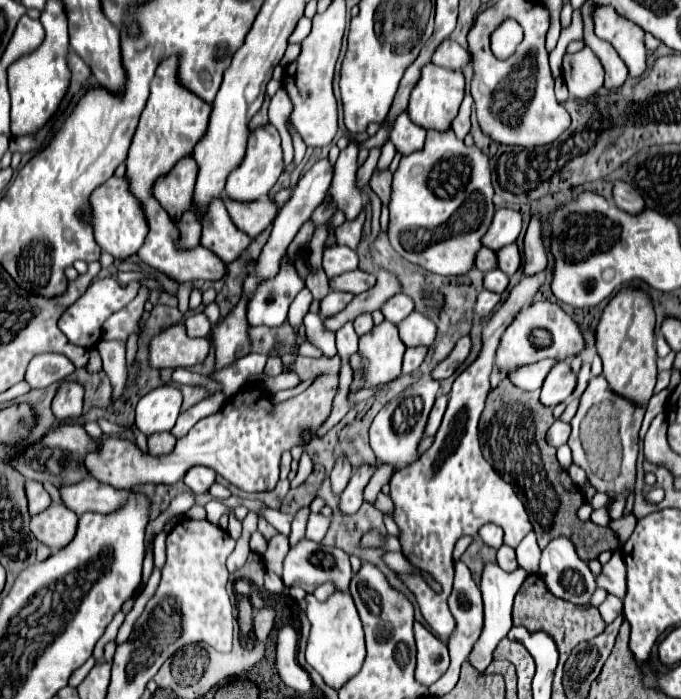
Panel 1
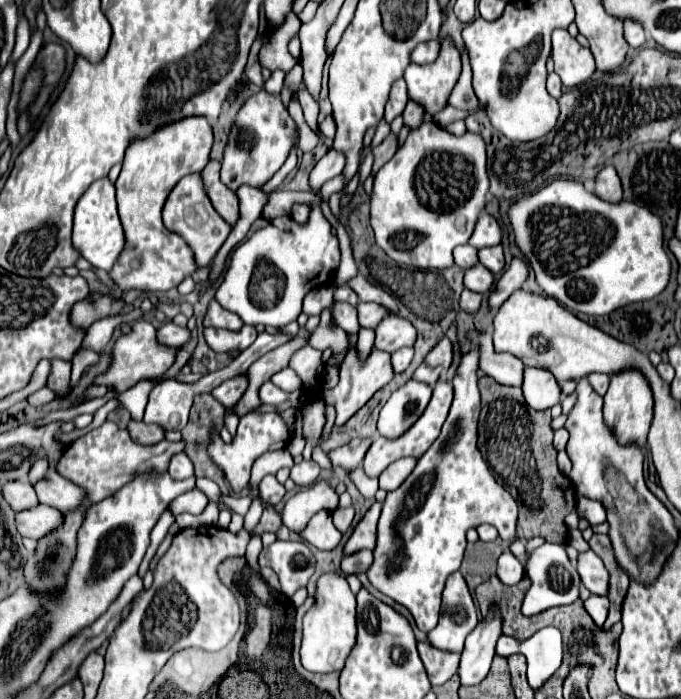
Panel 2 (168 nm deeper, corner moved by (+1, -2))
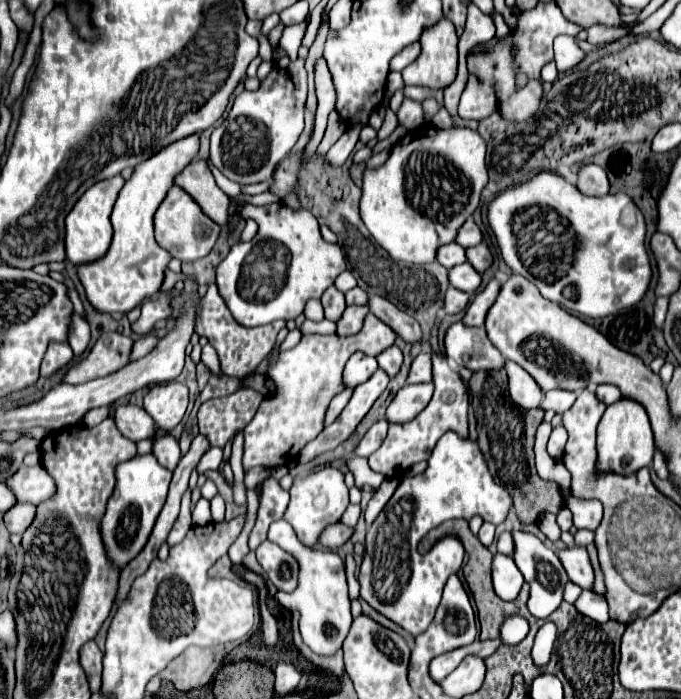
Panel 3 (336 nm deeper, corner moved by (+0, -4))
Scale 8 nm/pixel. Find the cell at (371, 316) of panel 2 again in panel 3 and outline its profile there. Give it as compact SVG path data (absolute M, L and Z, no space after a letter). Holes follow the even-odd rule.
M362 305L362 307L348 307L344 311L344 317L338 321L338 335L344 337L344 335L354 335L356 331L360 331L360 327L364 325L364 315L368 315L368 307Z

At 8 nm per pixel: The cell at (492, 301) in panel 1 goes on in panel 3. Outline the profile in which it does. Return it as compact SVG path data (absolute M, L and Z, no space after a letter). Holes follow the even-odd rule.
M450 287L446 291L446 297L444 297L444 309L446 309L446 313L452 313L452 315L460 313L460 311L464 311L468 307L468 303L470 303L470 295L468 293L458 291L454 287Z

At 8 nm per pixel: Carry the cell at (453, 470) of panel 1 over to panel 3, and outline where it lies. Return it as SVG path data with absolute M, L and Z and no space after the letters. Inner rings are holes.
M449 430L436 443L436 447L428 459L426 471L420 475L414 475L414 477L402 479L398 489L394 491L392 499L386 503L384 511L380 511L380 515L368 529L366 553L364 553L360 575L358 575L360 597L366 599L376 611L380 611L388 619L392 619L394 623L404 627L408 633L412 633L412 635L424 633L434 619L446 579L452 573L458 573L464 563L464 545L460 543L460 539L456 535L446 535L446 537L438 539L428 553L422 555L418 551L418 543L422 541L422 537L430 529L438 527L440 523L444 523L448 519L466 519L468 521L468 519L480 515L484 521L500 525L506 519L510 509L512 509L510 493L504 487L494 483L494 479L486 467L484 455L480 453L476 441L472 441L470 437L456 437L454 431Z

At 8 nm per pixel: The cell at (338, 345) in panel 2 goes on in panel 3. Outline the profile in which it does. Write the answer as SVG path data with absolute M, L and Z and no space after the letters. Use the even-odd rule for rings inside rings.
M170 381L160 383L148 391L144 397L144 409L150 417L154 417L156 425L164 431L172 431L184 417L188 407L188 387Z

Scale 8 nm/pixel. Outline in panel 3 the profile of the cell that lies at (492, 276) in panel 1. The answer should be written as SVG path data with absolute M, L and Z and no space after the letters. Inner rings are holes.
M462 263L450 269L450 285L460 291L474 295L480 283L482 283L482 275L470 263Z

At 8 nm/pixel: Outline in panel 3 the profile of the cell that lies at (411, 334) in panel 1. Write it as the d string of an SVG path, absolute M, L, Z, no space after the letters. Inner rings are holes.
M368 313L362 331L356 335L304 335L296 347L284 351L268 369L268 375L278 387L276 395L264 399L254 419L244 427L244 471L250 471L256 465L268 469L288 465L300 453L300 449L322 431L322 421L330 399L344 389L342 369L350 355L356 351L380 355L392 347L396 339L398 335L386 323Z

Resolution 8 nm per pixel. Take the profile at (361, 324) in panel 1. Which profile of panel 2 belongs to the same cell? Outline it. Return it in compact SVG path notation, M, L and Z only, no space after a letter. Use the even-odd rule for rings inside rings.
M335 301L331 307L331 315L335 317L335 325L341 327L347 333L359 333L359 323L357 323L357 307Z

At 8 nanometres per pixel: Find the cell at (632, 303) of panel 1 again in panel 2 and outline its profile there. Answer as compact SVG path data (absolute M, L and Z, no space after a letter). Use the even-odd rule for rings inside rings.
M623 373L611 377L611 385L603 405L603 419L609 431L619 441L619 445L629 445L629 443L635 443L637 447L647 445L647 433L653 419L653 397L651 397L651 387L647 385L641 373Z

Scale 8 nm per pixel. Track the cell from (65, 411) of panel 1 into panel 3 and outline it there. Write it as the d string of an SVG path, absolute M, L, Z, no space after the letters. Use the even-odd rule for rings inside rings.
M50 343L48 351L44 355L42 367L40 367L40 375L42 377L54 375L62 367L66 367L72 361L72 357L74 357L74 353L72 353L72 349L70 349L68 343Z

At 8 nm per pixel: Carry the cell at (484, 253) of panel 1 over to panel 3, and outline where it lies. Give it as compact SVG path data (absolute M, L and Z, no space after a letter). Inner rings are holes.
M448 243L448 245L440 247L438 249L438 261L448 269L464 263L466 261L464 259L464 247L460 247L458 243Z

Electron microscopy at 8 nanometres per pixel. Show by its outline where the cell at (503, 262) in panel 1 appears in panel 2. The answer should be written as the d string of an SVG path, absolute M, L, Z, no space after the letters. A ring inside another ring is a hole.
M495 245L495 247L485 247L477 251L479 263L483 263L493 275L499 275L505 267L505 259L503 259L503 247Z

